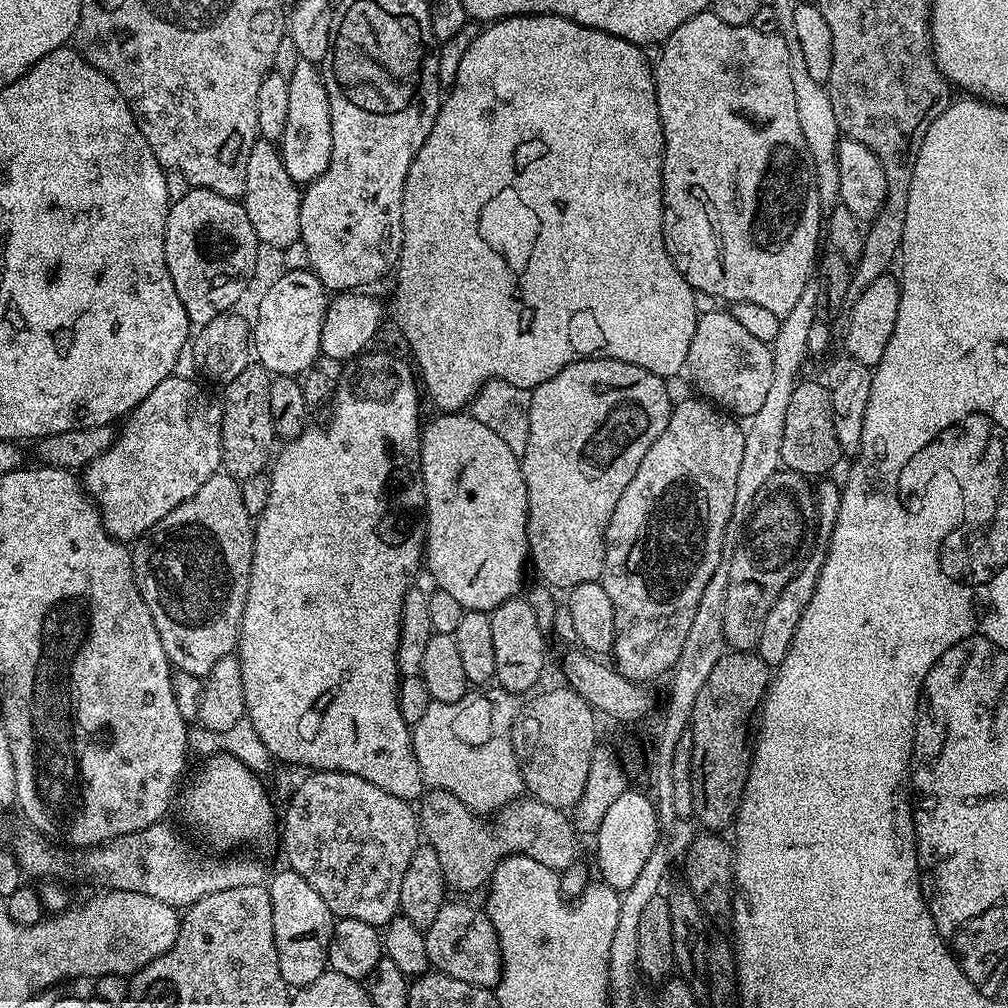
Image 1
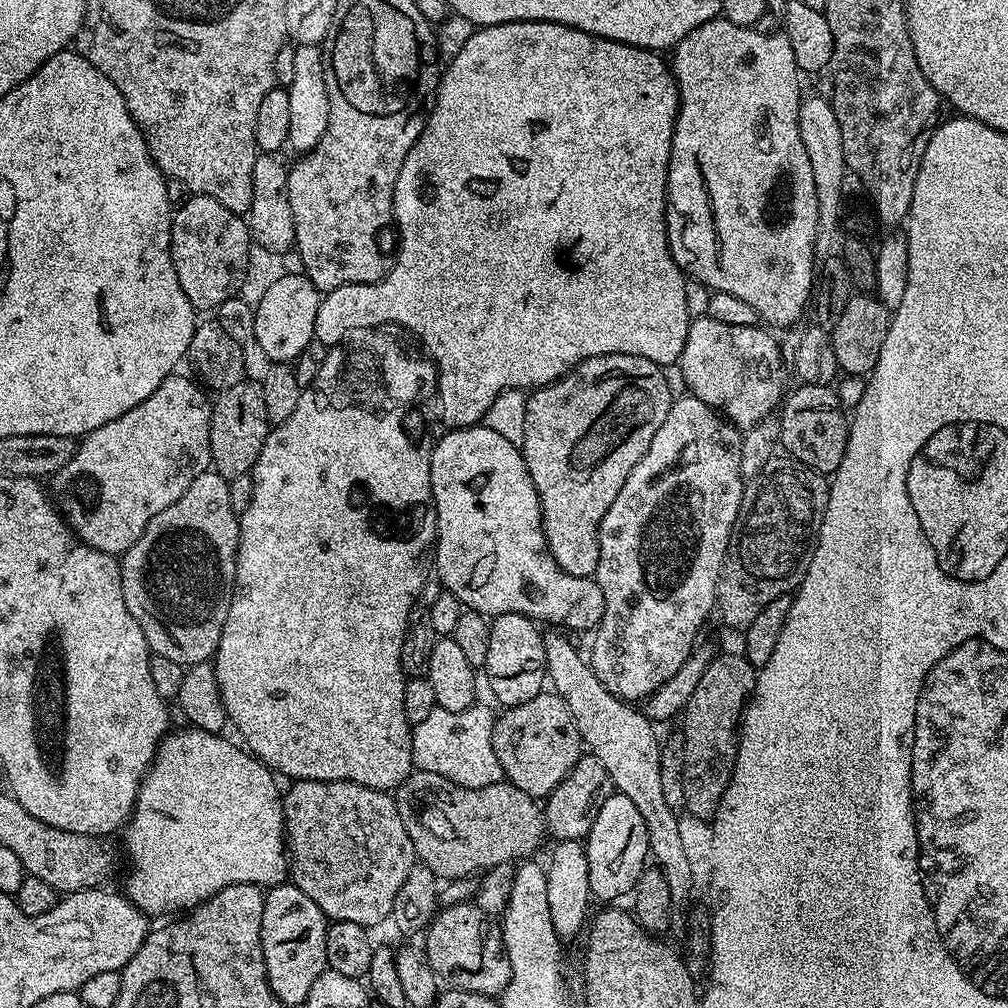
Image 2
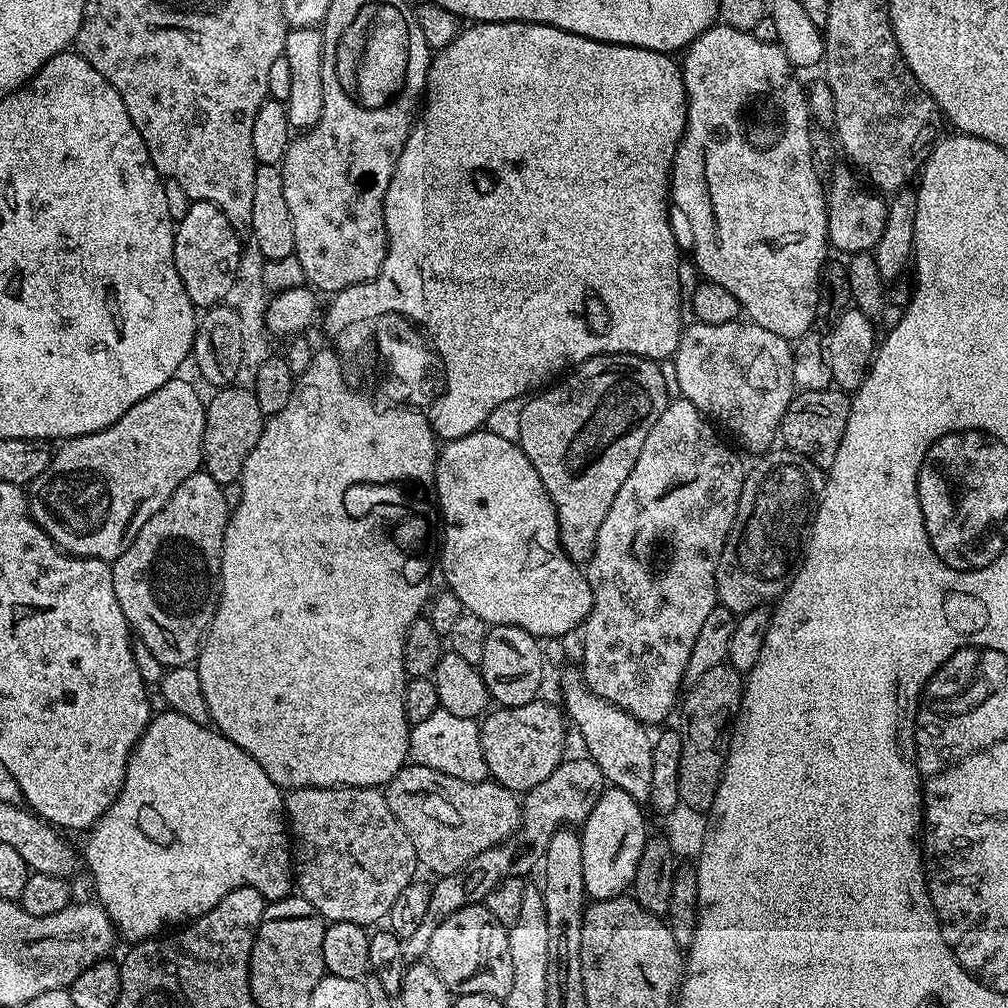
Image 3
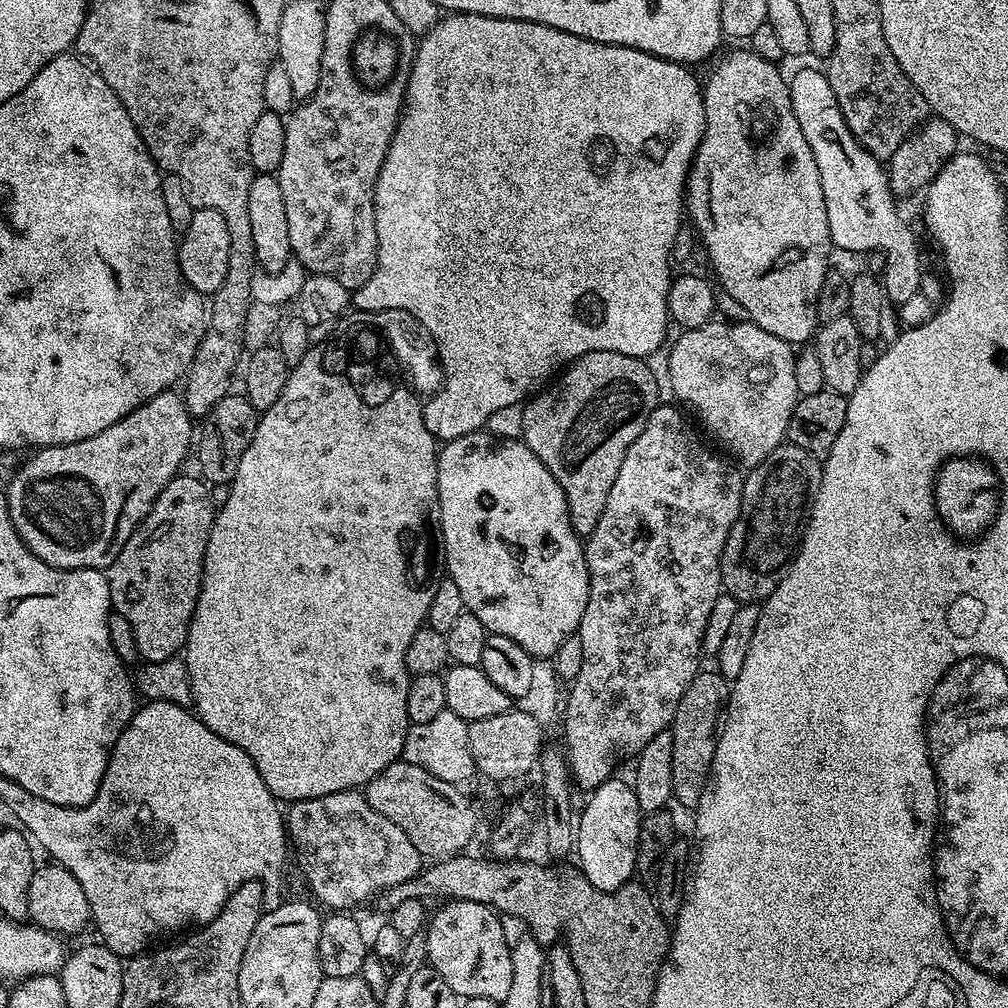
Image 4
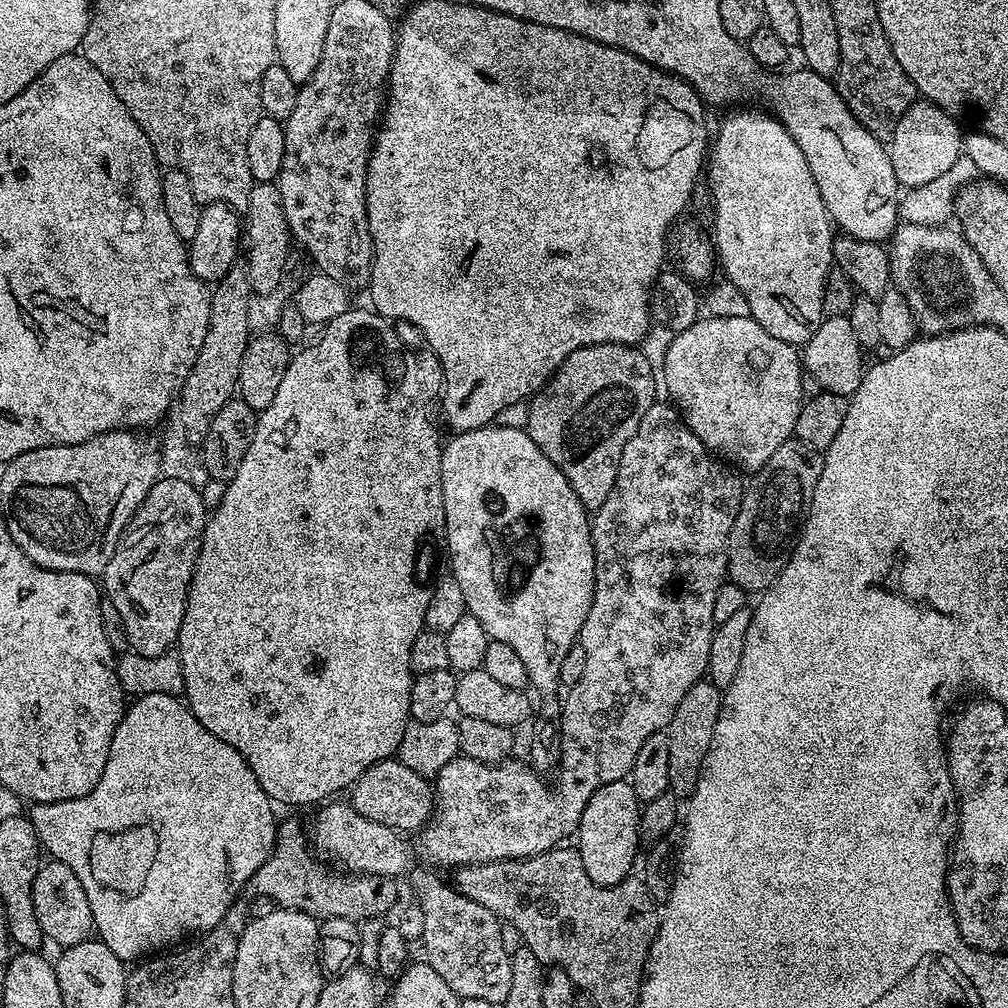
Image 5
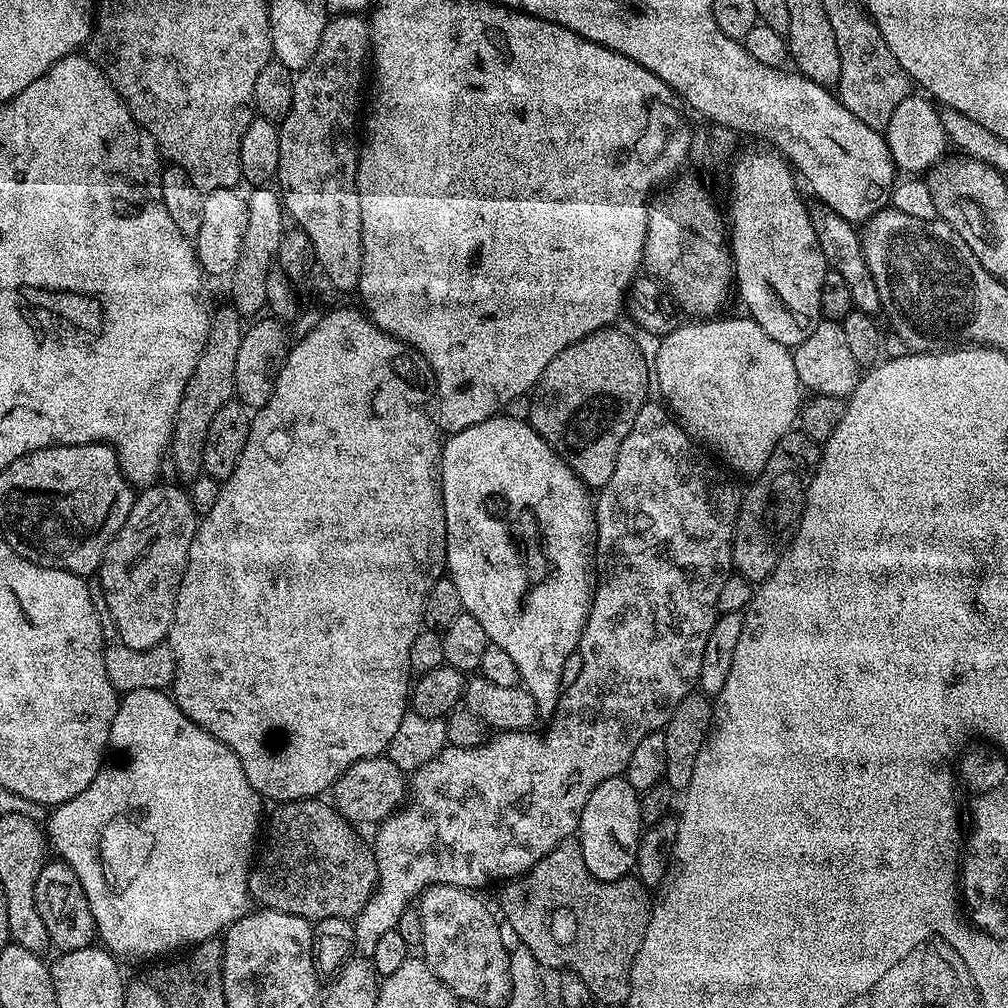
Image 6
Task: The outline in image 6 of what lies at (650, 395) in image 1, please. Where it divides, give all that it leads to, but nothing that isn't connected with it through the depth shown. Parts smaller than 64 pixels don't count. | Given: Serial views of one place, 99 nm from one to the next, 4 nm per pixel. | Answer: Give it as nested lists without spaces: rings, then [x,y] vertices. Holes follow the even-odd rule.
[[[620,326],[599,328],[594,334],[586,334],[586,338],[566,346],[566,350],[542,370],[542,378],[538,378],[530,393],[532,405],[528,423],[571,466],[583,484],[599,490],[610,482],[610,474],[614,474],[618,462],[618,450],[626,434],[630,434],[638,410],[642,410],[649,399],[648,384],[650,388],[650,366],[646,358],[642,358],[642,350],[638,350],[631,335],[627,331],[624,333]]]

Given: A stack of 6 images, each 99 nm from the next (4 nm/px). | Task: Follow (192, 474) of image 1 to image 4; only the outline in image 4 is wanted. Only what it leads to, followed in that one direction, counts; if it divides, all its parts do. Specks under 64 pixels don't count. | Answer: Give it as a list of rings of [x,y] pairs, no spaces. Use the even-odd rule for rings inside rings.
[[[169,390],[150,398],[122,420],[114,422],[114,426],[106,426],[106,430],[94,434],[94,438],[33,451],[32,457],[11,473],[12,481],[6,485],[14,530],[24,545],[50,566],[106,570],[114,558],[118,558],[132,531],[146,518],[158,494],[162,494],[173,476],[181,471],[180,463],[188,447],[194,444],[192,424],[194,418],[188,413],[183,395]]]

